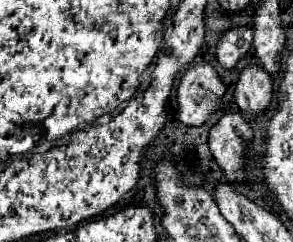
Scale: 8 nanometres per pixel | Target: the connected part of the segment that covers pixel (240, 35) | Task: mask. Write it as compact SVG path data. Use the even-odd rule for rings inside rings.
M238 27L232 31L226 31L220 37L218 49L216 49L216 59L224 69L236 69L238 61L252 49L252 31Z

